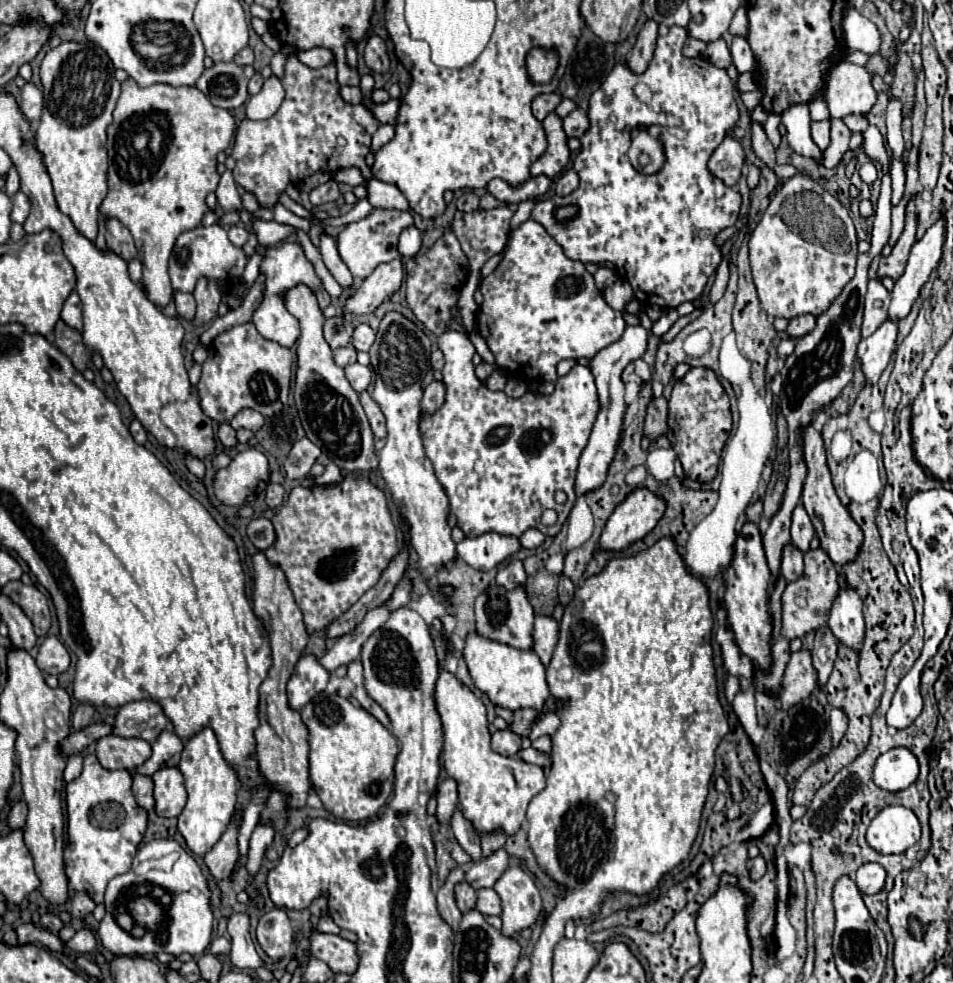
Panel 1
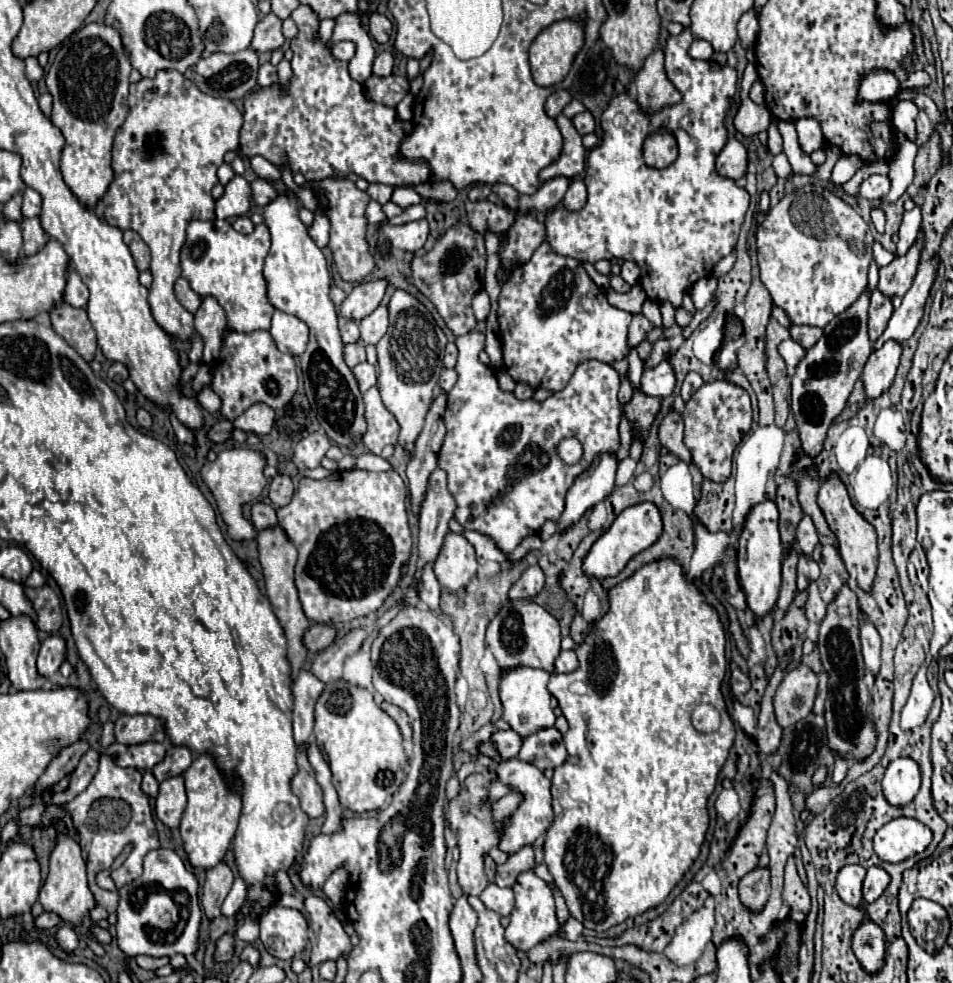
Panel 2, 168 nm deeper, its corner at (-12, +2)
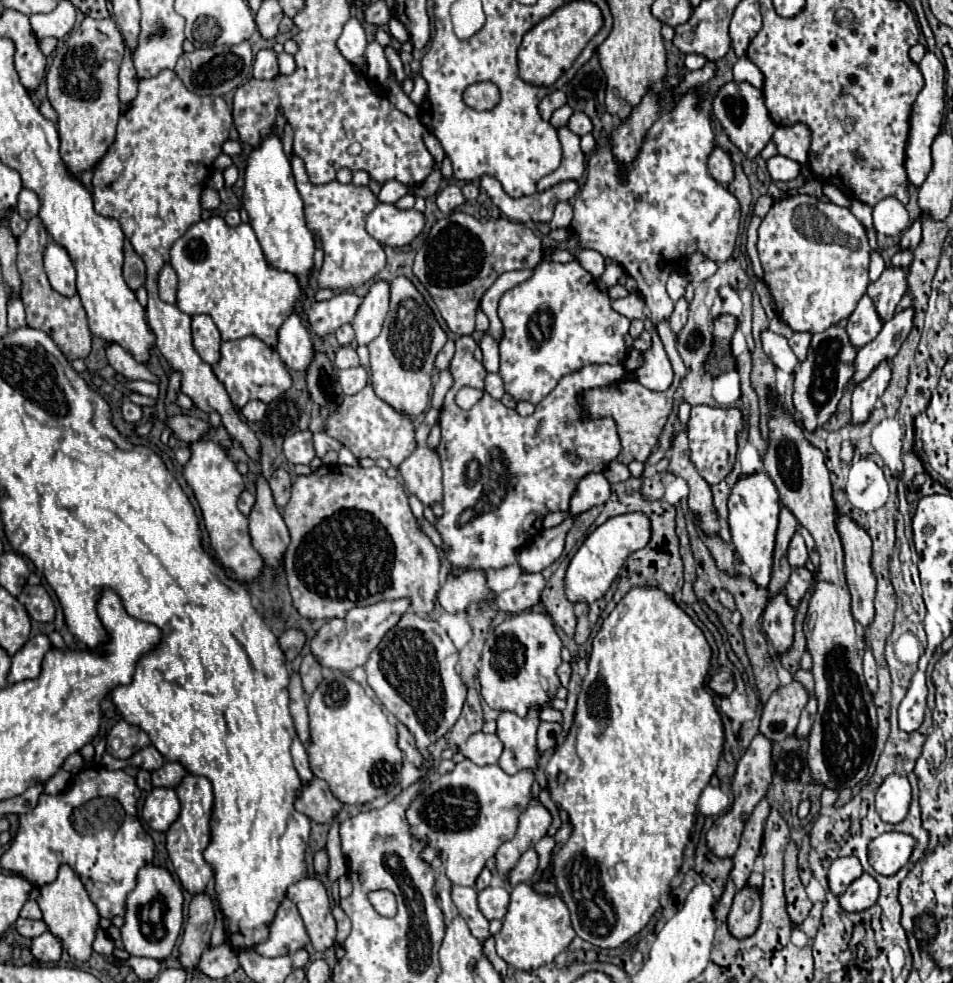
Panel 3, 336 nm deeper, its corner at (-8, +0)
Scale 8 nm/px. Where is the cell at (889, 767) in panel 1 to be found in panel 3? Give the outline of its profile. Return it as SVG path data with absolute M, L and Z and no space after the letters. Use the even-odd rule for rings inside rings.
M890 775L876 791L876 811L886 823L900 823L910 807L910 783L904 775Z

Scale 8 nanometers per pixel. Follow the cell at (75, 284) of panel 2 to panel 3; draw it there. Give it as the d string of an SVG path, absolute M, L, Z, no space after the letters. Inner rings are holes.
M48 241L44 249L44 269L48 275L50 285L70 297L76 293L76 271L72 265L72 259L68 257L66 249L54 241Z

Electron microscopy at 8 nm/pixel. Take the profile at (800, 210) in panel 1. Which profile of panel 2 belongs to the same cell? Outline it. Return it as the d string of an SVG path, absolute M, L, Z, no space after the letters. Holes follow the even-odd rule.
M808 183L800 189L796 189L790 197L782 197L780 203L776 207L772 207L764 219L764 223L758 227L756 231L756 243L758 243L758 267L760 267L760 279L764 283L764 287L770 291L772 295L772 301L776 307L782 307L786 311L786 315L790 317L790 321L794 325L816 325L816 327L826 327L836 315L840 315L842 311L846 311L858 297L860 293L866 289L868 285L868 265L872 261L872 245L874 245L874 239L872 239L872 233L868 229L868 225L864 223L864 219L858 215L858 211L854 207L850 207L846 201L842 201L836 193L832 193L830 189L824 189L816 183Z

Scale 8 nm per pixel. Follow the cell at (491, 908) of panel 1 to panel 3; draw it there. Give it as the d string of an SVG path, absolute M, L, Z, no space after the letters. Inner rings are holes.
M486 887L484 891L478 893L478 909L488 921L504 919L508 911L508 901L510 897L504 887Z

